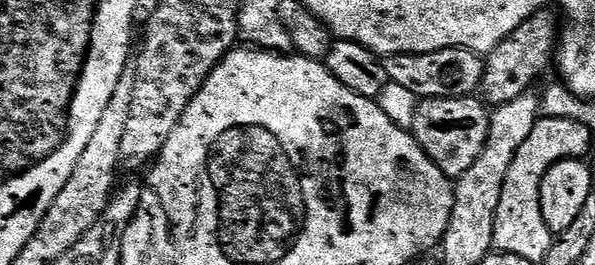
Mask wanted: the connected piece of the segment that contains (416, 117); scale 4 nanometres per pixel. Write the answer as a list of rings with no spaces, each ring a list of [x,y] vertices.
[[[475,95],[438,96],[424,98],[419,101],[416,113],[412,116],[410,131],[420,144],[420,149],[436,163],[438,170],[449,178],[459,178],[464,175],[484,149],[488,137],[488,122],[490,112],[483,103],[476,104]]]

